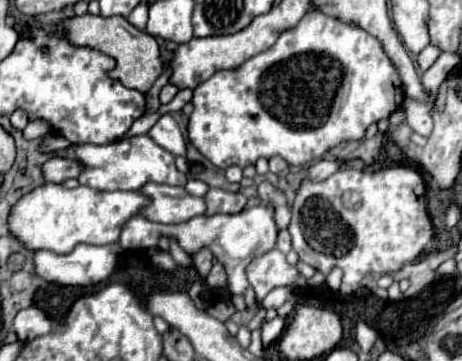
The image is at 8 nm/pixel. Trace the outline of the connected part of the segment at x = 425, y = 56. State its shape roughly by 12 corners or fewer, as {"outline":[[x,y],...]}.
{"outline":[[435,45],[425,47],[419,55],[419,67],[425,71],[441,49]]}

